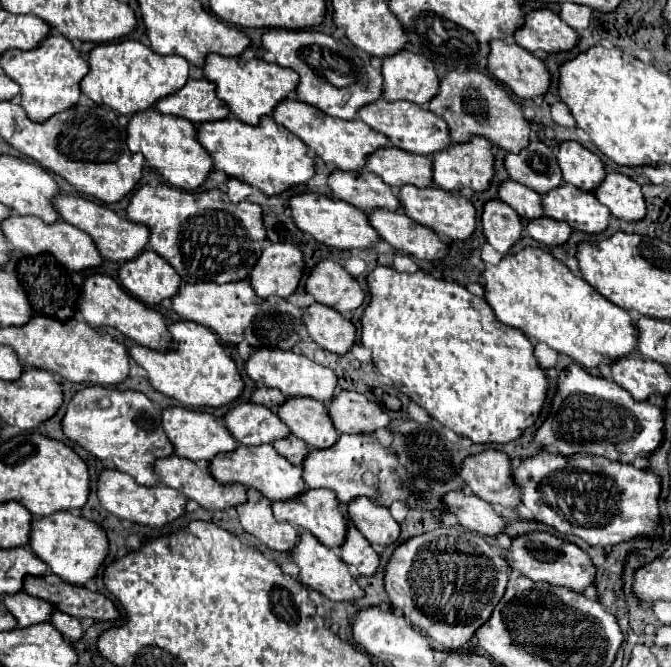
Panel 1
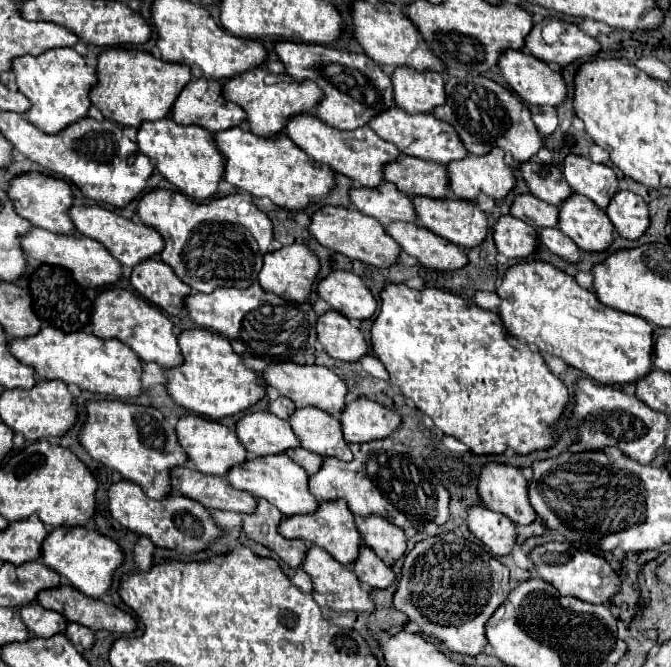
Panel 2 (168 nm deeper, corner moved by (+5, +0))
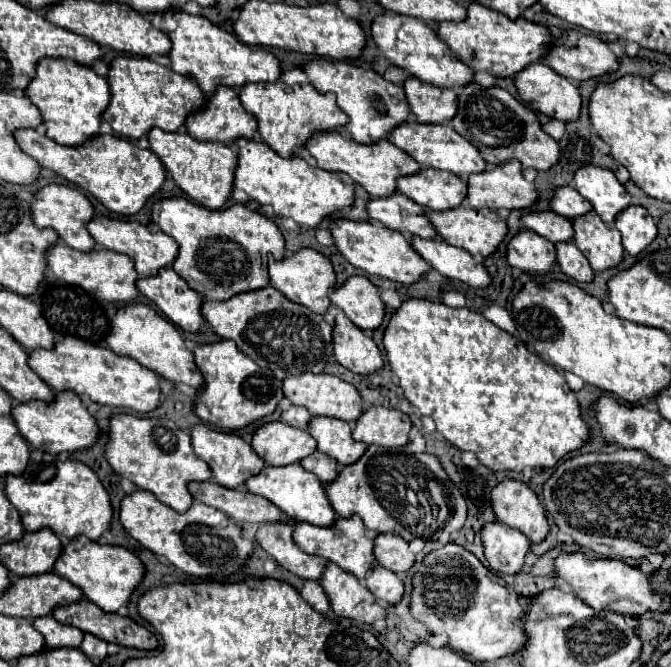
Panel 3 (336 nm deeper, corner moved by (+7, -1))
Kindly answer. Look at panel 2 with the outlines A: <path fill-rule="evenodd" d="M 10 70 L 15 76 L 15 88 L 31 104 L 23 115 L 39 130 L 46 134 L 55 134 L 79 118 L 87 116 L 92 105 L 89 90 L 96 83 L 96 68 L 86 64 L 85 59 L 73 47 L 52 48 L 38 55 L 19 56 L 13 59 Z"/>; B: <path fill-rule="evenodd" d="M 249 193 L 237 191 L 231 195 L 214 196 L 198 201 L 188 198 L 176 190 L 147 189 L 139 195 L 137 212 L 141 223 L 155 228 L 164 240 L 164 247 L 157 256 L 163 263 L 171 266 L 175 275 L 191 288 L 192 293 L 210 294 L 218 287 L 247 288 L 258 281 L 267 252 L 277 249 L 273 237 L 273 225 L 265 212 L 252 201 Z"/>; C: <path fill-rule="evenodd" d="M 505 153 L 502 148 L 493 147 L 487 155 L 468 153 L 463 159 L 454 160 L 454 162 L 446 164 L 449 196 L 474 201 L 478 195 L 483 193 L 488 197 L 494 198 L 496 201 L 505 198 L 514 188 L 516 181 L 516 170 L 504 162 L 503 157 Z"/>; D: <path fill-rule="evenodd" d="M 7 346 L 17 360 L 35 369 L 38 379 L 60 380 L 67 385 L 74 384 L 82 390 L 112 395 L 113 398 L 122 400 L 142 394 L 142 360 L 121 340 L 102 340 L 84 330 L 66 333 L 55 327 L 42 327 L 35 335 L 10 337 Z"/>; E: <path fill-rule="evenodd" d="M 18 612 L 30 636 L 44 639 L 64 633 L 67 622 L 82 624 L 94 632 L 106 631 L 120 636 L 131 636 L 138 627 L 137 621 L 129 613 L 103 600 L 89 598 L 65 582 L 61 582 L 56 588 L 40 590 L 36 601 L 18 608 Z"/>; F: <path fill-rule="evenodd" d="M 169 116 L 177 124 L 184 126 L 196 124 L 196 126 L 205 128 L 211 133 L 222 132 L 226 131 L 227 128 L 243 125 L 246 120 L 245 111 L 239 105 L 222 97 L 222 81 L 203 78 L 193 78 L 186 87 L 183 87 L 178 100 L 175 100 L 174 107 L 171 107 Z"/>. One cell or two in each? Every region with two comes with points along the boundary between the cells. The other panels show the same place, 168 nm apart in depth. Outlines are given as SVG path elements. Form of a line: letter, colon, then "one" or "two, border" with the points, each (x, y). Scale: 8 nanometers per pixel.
A: one
B: one
C: one
D: one
E: two, border (36, 600), (40, 605), (58, 611), (68, 621)
F: one

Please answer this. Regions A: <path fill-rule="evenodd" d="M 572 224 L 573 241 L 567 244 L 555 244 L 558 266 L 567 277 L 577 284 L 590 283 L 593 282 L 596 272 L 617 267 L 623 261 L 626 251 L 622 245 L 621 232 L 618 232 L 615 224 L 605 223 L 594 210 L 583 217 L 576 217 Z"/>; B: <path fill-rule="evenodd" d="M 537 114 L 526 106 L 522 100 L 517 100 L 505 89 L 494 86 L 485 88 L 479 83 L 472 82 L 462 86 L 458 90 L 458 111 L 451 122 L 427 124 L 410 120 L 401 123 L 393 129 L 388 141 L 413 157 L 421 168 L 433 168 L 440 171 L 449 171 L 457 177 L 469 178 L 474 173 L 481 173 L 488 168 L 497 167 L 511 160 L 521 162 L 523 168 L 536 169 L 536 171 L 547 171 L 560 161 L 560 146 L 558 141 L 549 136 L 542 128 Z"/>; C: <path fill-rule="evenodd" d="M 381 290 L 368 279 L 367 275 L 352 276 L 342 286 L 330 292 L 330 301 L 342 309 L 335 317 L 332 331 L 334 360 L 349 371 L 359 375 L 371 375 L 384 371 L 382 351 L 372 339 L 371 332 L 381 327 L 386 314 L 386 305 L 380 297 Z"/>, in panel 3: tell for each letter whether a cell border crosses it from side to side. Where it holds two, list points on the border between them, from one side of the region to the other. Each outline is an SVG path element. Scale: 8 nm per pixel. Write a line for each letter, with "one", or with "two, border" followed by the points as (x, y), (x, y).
A: two, border (572, 241), (585, 257), (595, 272)
B: two, border (450, 122), (450, 125), (455, 130), (472, 143), (489, 166)
C: two, border (342, 313), (359, 328), (370, 333)

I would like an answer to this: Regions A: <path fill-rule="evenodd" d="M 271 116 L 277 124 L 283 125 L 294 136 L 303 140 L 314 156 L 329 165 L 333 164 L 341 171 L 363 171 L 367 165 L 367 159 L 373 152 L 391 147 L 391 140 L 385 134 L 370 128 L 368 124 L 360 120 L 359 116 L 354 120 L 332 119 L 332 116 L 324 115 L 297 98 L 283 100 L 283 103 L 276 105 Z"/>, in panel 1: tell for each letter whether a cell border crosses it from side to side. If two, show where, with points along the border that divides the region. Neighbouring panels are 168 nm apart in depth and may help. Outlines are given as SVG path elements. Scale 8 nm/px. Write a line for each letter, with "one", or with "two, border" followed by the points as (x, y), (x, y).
A: one

